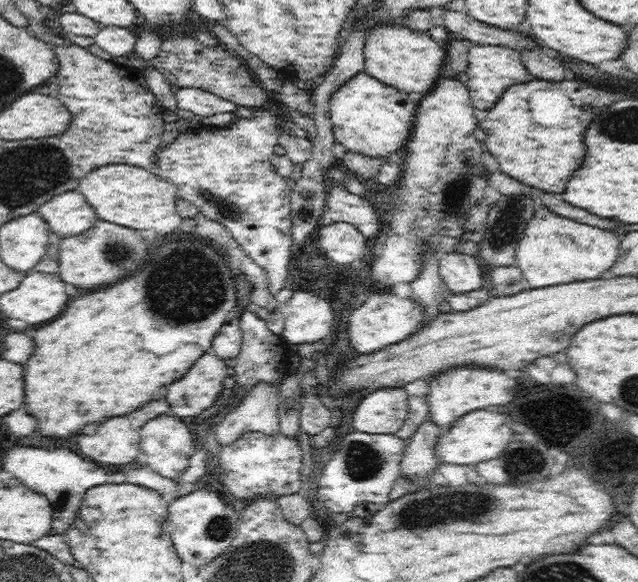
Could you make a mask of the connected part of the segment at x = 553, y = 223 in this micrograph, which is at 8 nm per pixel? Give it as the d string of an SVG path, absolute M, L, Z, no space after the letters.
M537 204L524 236L518 240L516 265L528 281L529 287L536 289L600 278L602 273L608 273L615 265L618 249L618 239L614 239L610 231L580 225Z

